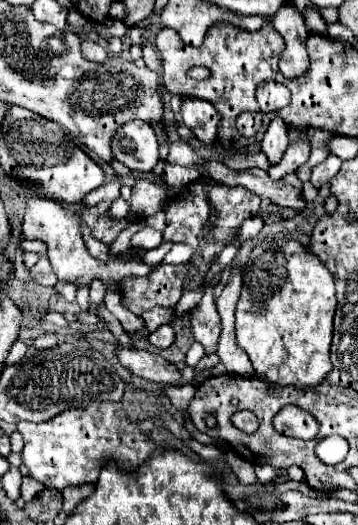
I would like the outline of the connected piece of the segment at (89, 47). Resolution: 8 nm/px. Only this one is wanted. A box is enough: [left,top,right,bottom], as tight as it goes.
[82,39,108,63]

